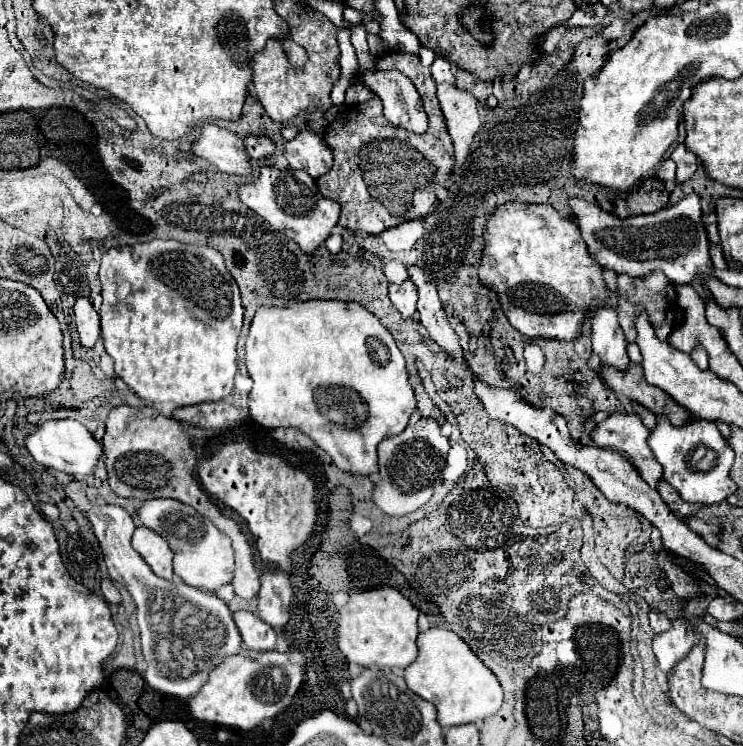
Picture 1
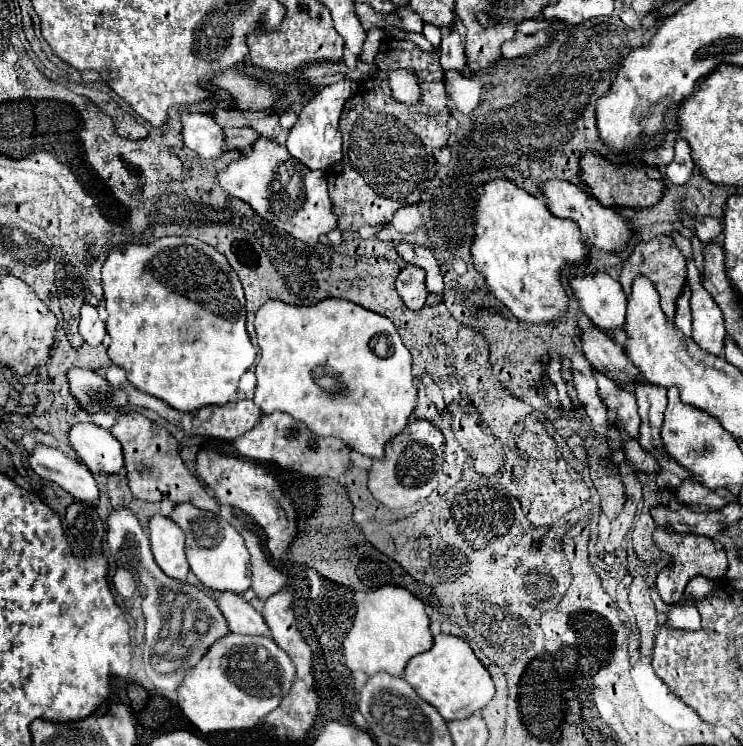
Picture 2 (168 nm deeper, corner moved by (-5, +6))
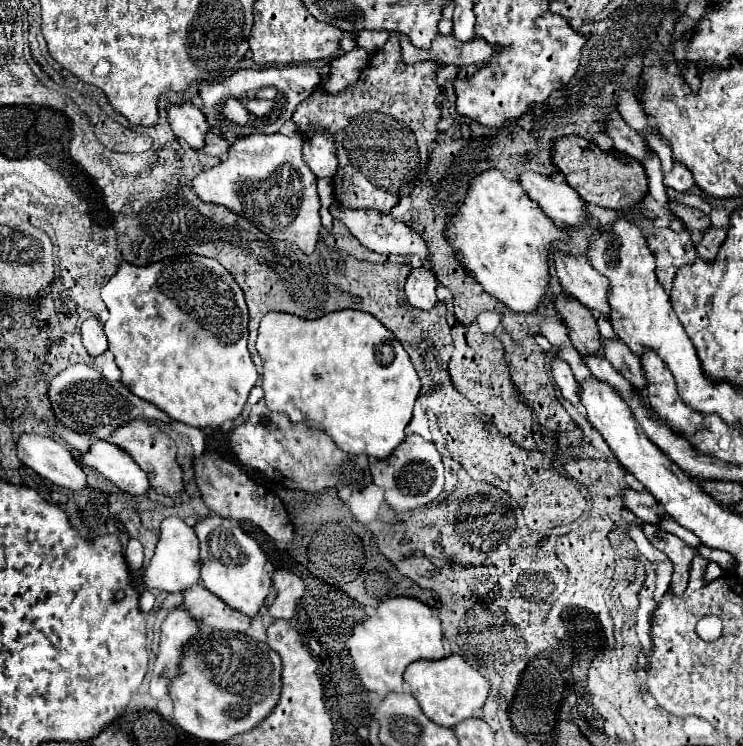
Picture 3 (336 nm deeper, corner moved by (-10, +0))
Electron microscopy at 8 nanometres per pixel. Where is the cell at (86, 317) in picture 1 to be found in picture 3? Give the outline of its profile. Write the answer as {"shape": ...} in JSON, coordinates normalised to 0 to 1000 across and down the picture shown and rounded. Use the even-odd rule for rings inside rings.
{"shape":[[[118,426],[113,434],[110,434],[110,458],[113,458],[113,466],[118,469],[121,477],[135,477],[137,472],[143,472],[145,466],[145,456],[143,456],[143,448],[140,448],[140,437],[132,426]]]}

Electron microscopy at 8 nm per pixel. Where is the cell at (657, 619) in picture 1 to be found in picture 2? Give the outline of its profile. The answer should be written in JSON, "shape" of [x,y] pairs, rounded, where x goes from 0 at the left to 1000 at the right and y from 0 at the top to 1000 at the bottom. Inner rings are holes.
{"shape":[[[882,708],[879,727],[882,727],[882,732],[887,732],[887,737],[892,737],[903,745],[903,756],[895,759],[882,777],[884,791],[887,791],[895,810],[914,807],[919,794],[922,794],[925,780],[938,769],[943,769],[949,775],[957,775],[957,777],[973,775],[978,769],[978,743],[976,743],[976,737],[965,735],[962,727],[952,718],[911,716],[911,713],[903,713],[903,710],[895,710],[895,708]]]}

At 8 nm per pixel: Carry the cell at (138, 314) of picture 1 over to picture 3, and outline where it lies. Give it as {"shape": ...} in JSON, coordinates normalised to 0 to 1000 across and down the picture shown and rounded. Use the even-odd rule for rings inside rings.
{"shape":[[[245,340],[197,357],[164,351],[137,386],[137,402],[148,418],[140,434],[148,472],[164,496],[167,517],[186,534],[210,542],[231,563],[261,574],[293,574],[326,552],[334,525],[347,509],[345,491],[331,466],[334,413],[326,386],[293,349]]]}

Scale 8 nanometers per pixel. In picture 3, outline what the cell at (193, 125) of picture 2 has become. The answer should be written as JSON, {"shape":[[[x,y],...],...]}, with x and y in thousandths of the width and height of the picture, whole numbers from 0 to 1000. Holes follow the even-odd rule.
{"shape":[[[256,137],[242,139],[242,142],[226,142],[226,161],[234,180],[240,185],[248,185],[256,193],[256,198],[261,201],[275,198],[277,177],[283,172],[275,153],[266,145],[261,145]]]}

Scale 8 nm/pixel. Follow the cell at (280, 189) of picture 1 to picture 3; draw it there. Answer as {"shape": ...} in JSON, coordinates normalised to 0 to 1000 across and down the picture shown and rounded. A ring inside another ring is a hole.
{"shape":[[[336,180],[318,188],[296,223],[269,231],[261,241],[261,257],[275,271],[291,271],[342,298],[355,314],[371,322],[388,322],[406,338],[420,340],[431,322],[431,263],[425,236],[406,214],[406,185],[380,180]]]}

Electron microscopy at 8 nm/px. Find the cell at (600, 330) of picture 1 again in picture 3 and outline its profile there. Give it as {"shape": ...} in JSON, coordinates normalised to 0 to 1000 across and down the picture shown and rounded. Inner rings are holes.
{"shape":[[[748,338],[746,357],[754,381],[767,397],[773,397],[791,416],[808,418],[813,426],[821,429],[818,375],[808,370],[808,365],[802,365],[786,343],[775,346],[775,343]]]}

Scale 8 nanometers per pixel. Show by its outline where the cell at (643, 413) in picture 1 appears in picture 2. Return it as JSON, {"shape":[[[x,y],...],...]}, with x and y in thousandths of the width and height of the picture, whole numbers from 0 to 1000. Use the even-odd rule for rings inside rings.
{"shape":[[[801,499],[801,507],[803,507],[806,534],[814,539],[817,547],[830,552],[830,558],[836,563],[836,571],[838,571],[838,579],[844,584],[857,587],[860,584],[860,566],[863,566],[863,560],[857,555],[855,528],[844,525],[844,523],[833,523],[828,517],[828,512],[822,507],[817,507],[814,501]]]}

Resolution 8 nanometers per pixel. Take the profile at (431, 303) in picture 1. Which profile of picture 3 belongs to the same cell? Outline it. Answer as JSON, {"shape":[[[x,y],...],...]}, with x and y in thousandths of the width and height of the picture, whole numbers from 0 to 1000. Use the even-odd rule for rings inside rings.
{"shape":[[[452,271],[444,276],[444,287],[450,292],[455,292],[458,298],[463,298],[468,303],[468,308],[487,324],[487,330],[498,332],[501,338],[538,340],[538,343],[565,343],[565,349],[571,354],[579,354],[579,340],[576,340],[573,324],[565,319],[563,311],[557,311],[552,303],[546,303],[538,295],[533,295],[528,290],[517,290],[506,282],[463,282]]]}

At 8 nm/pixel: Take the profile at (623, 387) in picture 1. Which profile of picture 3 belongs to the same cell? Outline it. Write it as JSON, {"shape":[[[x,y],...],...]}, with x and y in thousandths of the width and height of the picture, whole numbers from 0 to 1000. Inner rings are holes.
{"shape":[[[751,397],[746,402],[746,408],[748,408],[748,416],[756,424],[762,440],[764,440],[773,466],[783,477],[805,475],[810,466],[810,458],[808,458],[805,434],[802,434],[802,426],[797,424],[797,418],[791,413],[781,410],[781,405],[762,399],[762,397]]]}

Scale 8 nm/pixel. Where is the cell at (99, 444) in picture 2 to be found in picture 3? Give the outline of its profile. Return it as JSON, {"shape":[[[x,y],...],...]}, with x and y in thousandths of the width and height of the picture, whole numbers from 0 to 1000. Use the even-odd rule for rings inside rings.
{"shape":[[[129,587],[113,609],[113,622],[132,630],[140,641],[153,646],[167,660],[188,665],[197,662],[197,657],[202,654],[194,630],[183,625],[170,603],[151,592]]]}

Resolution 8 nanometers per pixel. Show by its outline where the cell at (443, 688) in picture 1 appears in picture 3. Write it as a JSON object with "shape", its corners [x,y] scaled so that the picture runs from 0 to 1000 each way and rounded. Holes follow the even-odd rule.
{"shape":[[[606,877],[592,885],[560,885],[544,901],[544,914],[552,930],[563,938],[571,957],[592,973],[614,973],[616,968],[635,962],[638,952],[646,952],[659,930],[659,914],[635,893],[624,887],[619,877]]]}

